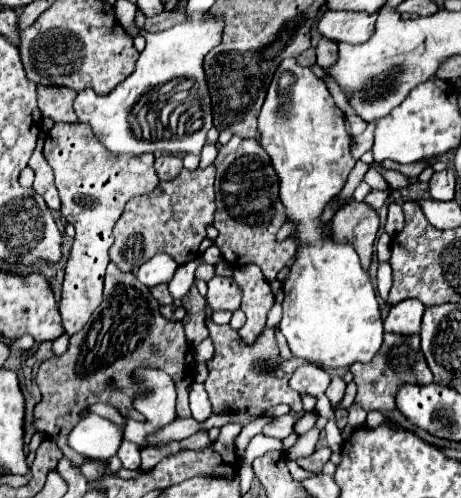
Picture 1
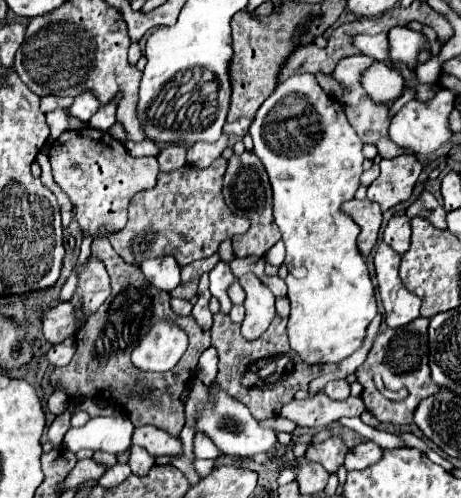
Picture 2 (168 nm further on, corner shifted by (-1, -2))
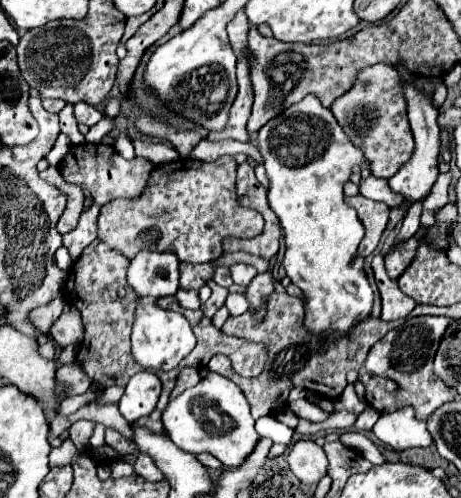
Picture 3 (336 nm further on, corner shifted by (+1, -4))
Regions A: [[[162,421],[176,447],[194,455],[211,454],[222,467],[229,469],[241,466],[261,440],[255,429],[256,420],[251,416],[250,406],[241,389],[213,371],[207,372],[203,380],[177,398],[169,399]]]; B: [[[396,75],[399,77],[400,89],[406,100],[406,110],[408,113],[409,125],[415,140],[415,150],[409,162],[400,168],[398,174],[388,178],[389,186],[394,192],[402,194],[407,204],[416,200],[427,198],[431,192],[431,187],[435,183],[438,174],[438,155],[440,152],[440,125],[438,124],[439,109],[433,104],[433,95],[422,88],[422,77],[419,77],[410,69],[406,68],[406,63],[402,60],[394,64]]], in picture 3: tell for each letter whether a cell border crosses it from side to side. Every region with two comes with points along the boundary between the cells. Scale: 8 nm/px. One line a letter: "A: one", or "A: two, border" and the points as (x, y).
A: one
B: one

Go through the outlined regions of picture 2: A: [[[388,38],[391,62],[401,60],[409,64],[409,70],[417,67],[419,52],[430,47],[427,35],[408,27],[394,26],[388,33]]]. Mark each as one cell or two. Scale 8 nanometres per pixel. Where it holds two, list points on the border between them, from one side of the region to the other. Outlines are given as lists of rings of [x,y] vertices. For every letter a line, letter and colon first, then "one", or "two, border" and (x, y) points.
A: one

